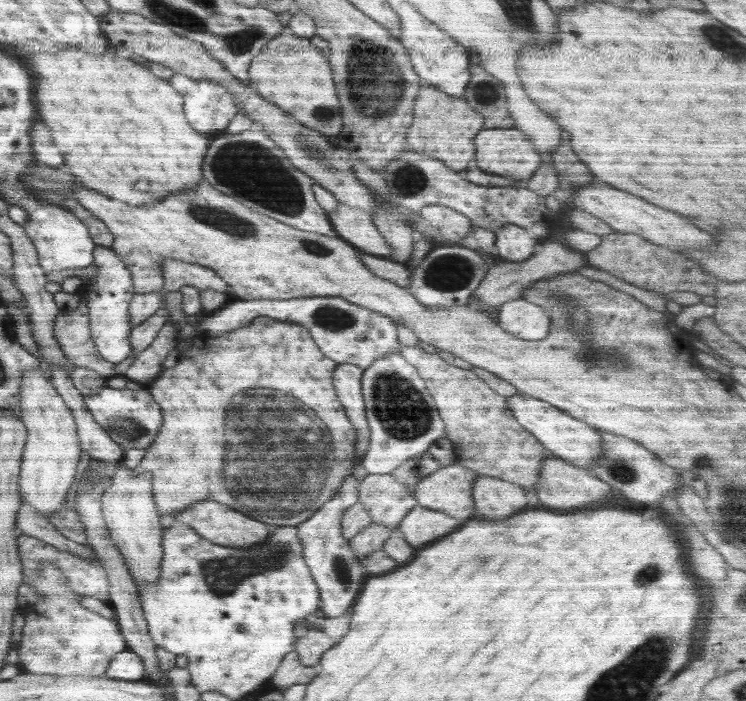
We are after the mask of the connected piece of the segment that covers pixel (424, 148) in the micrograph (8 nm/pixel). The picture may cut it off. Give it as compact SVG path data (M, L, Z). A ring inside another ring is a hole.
M424 84L416 98L413 113L413 124L406 136L407 148L437 158L452 170L465 171L476 152L476 145L472 142L472 138L476 138L476 134L484 129L485 118L472 110L465 99L448 96Z

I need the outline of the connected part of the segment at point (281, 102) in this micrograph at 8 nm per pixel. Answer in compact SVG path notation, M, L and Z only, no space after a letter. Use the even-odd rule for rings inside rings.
M288 27L272 38L260 52L252 58L248 67L249 86L262 98L280 106L298 122L322 135L337 136L344 124L340 116L340 104L336 98L336 86L332 82L332 70L328 58L320 52L309 38L300 38Z

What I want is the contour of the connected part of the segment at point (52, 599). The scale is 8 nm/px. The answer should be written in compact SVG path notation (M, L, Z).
M42 565L40 575L26 579L24 584L32 586L41 596L38 603L25 610L22 638L15 645L19 656L19 667L28 673L48 675L52 677L102 677L111 663L112 657L127 648L125 638L122 636L117 621L104 618L80 603L81 594L68 589L66 577L53 565Z

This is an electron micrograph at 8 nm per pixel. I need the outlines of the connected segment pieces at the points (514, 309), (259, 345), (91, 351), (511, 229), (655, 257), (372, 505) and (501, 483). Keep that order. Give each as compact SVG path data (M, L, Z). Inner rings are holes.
M518 298L501 305L497 325L518 339L538 341L546 338L552 328L552 320L541 306Z
M254 318L254 320L252 320L252 322L250 322L250 324L248 324L248 326L246 326L246 328L240 328L240 330L232 330L232 332L227 332L227 333L222 333L222 334L220 334L220 336L218 336L218 335L216 335L216 336L208 336L208 335L206 335L206 336L204 336L204 335L198 335L198 334L196 334L196 336L195 336L195 337L194 337L194 342L192 342L192 344L190 344L190 348L188 348L188 349L187 349L187 350L184 350L184 351L182 351L182 356L180 356L180 360L178 360L178 364L176 364L176 366L174 366L174 368L168 368L168 370L166 370L166 368L164 368L164 370L162 370L162 372L161 372L161 373L160 373L160 374L159 374L159 375L158 375L158 376L157 376L157 377L156 377L156 378L155 378L155 379L154 379L154 380L153 380L153 381L152 381L152 382L150 382L150 384L149 384L149 385L148 385L148 386L147 386L147 389L148 389L148 392L149 392L149 393L150 393L150 394L151 394L151 395L152 395L152 398L153 398L153 399L154 399L154 400L156 400L156 402L158 402L158 404L160 404L160 408L162 408L162 414L164 414L164 420L162 420L162 428L160 428L160 434L158 434L158 436L156 436L156 440L154 440L154 442L153 442L153 443L152 443L152 444L151 444L151 445L150 445L150 446L149 446L149 447L148 447L148 448L146 448L146 449L145 449L145 450L144 450L144 453L145 453L145 455L144 455L144 458L143 458L143 459L142 459L142 460L141 460L141 461L140 461L140 462L139 462L139 463L138 463L138 466L136 466L136 468L133 468L133 469L132 469L132 470L131 470L131 475L141 475L141 474L144 474L144 473L152 473L152 476L153 476L153 479L152 479L152 490L153 490L153 497L154 497L154 500L155 500L155 501L156 501L156 504L157 504L157 507L158 507L158 510L159 510L159 516L161 516L161 515L164 515L164 516L166 516L166 514L171 514L171 515L172 515L172 516L174 516L174 517L175 517L175 516L176 516L176 515L177 515L177 514L178 514L178 513L179 513L179 512L180 512L180 511L181 511L181 510L182 510L182 509L185 509L185 508L186 508L186 507L189 507L189 506L190 506L190 505L193 505L193 504L194 504L194 503L197 503L197 502L200 502L200 501L205 501L205 500L211 500L211 501L216 501L216 502L221 502L221 503L224 503L224 506L229 506L229 507L232 507L232 510L237 510L237 511L240 511L240 514L245 514L245 515L249 515L249 516L251 516L251 517L252 517L252 518L255 518L255 519L259 519L259 521L260 521L260 522L263 522L263 523L266 523L266 524L270 524L270 525L274 525L274 526L278 526L278 525L280 525L280 526L288 526L288 525L290 525L290 526L292 526L292 525L299 525L299 524L300 524L300 523L303 523L303 522L304 522L304 521L305 521L305 520L308 520L308 518L310 518L310 517L311 517L311 516L312 516L312 514L314 514L314 513L315 513L315 512L316 512L316 511L317 511L317 510L318 510L318 509L319 509L319 508L320 508L320 507L321 507L321 506L322 506L322 505L324 505L324 504L326 504L326 503L327 503L327 502L328 502L328 500L330 500L330 499L331 499L331 498L332 498L332 497L333 497L333 496L334 496L334 495L337 495L337 492L338 492L338 489L339 489L339 488L340 488L340 487L341 487L341 482L342 482L342 481L343 481L343 478L344 478L344 477L345 477L345 476L346 476L346 475L349 475L349 474L350 474L350 473L352 473L352 470L353 470L353 468L354 468L354 466L353 466L353 458L354 458L354 457L355 457L355 444L356 444L356 433L355 433L355 430L354 430L354 427L353 427L353 426L352 426L352 423L351 423L351 422L350 422L350 421L349 421L349 420L348 420L348 417L347 417L347 416L346 416L346 413L345 413L345 408L344 408L344 407L343 407L343 406L342 406L342 405L341 405L341 404L340 404L340 401L339 401L339 400L338 400L338 398L336 398L336 396L337 396L337 394L336 394L336 393L335 393L335 390L334 390L334 386L332 386L332 380L333 380L333 374L332 374L332 372L333 372L333 370L334 370L334 369L335 369L335 367L336 367L336 366L337 366L337 362L334 362L334 360L332 360L332 359L331 359L331 358L328 358L328 357L326 357L326 356L324 356L324 354L322 354L322 351L321 351L321 350L318 350L318 346L316 346L316 342L314 342L314 340L312 340L312 336L310 336L310 331L309 331L309 330L304 330L304 326L302 326L302 325L301 325L301 324L296 324L296 323L291 323L291 322L282 322L282 321L279 321L279 320L274 320L274 318ZM266 392L268 392L268 394L272 394L272 396L270 396L270 398L268 398L268 400L280 400L280 406L276 406L276 410L272 410L272 408L266 408L266 406L268 406L268 404L266 404L266 396L268 396L268 394L266 394Z
M80 296L79 306L72 311L61 310L55 318L55 339L67 362L94 369L103 377L116 375L116 365L104 360L97 352L89 333L87 298Z
M515 224L502 225L495 232L496 255L504 261L522 262L535 254L538 239L532 238L527 230Z
M618 231L601 237L600 244L594 250L585 253L590 267L605 270L640 288L661 292L690 291L703 296L712 296L716 292L716 278L704 274L700 266L688 259L680 251L658 246L639 234Z
M391 474L366 475L359 482L358 492L359 501L369 510L372 523L387 526L393 535L399 535L400 521L417 505L410 489Z
M491 476L477 477L477 479L472 483L472 496L475 504L476 517L486 517L490 520L504 519L507 516L512 516L514 512L517 513L518 510L524 510L526 508L535 508L536 506L538 506L538 508L542 508L539 506L540 504L538 504L539 500L535 495L535 491L527 491L525 488L515 485L514 483Z

